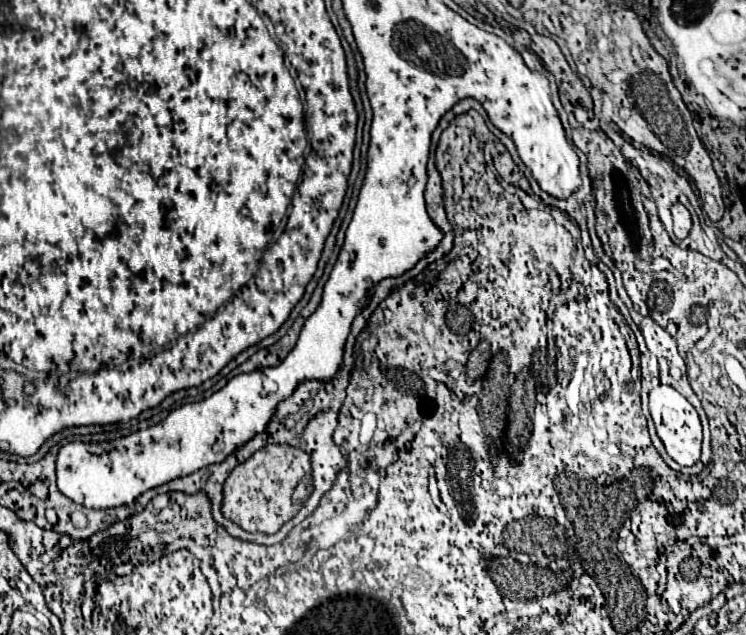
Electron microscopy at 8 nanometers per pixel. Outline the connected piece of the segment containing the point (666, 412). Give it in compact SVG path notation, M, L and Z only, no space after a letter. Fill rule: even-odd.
M656 386L650 390L650 414L656 424L656 432L660 440L664 442L668 454L680 464L680 466L692 466L700 460L700 444L702 444L702 426L700 418L694 410L694 406L672 386Z

